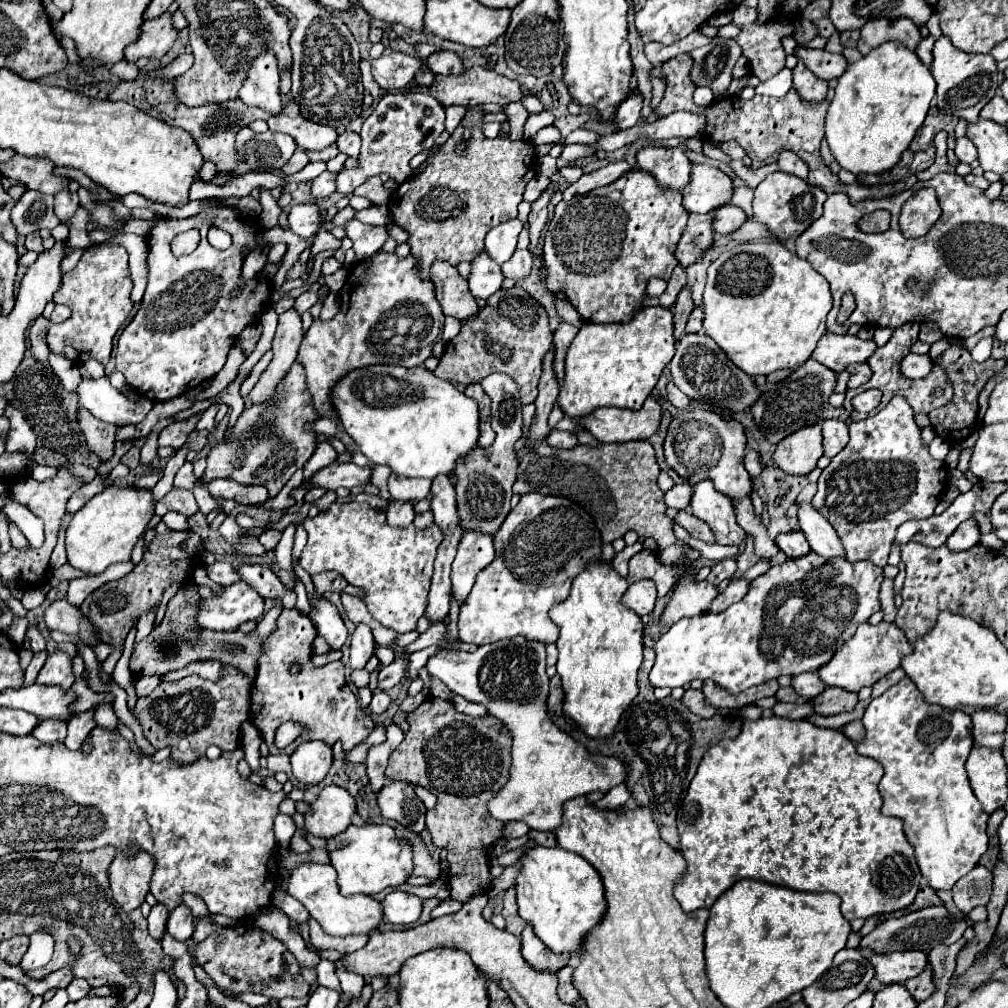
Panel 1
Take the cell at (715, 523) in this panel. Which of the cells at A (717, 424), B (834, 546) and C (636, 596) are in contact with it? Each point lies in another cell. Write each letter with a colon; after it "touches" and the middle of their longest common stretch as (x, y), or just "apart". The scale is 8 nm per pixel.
A: touches (714, 488)
B: apart
C: apart

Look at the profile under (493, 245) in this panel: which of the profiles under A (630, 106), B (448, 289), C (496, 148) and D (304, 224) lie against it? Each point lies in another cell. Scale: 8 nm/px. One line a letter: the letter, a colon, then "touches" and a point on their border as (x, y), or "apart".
A: apart
B: apart
C: touches (492, 228)
D: apart

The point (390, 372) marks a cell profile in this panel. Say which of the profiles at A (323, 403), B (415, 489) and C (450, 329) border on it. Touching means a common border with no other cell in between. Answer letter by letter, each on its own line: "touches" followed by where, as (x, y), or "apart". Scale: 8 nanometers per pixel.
A: touches (362, 367)
B: touches (412, 477)
C: apart

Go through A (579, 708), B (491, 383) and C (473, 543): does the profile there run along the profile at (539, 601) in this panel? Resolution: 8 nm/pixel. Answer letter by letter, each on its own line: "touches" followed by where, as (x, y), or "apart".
A: touches (557, 604)
B: touches (502, 522)
C: touches (482, 569)

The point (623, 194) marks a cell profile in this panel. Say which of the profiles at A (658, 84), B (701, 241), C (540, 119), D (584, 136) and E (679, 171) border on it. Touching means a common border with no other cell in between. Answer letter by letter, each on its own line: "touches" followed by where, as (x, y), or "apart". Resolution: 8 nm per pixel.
A: apart
B: touches (678, 240)
C: apart
D: apart
E: touches (656, 180)

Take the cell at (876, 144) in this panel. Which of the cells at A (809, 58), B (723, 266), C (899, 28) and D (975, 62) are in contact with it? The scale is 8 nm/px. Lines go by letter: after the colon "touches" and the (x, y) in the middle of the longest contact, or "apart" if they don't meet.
A: touches (843, 72)
B: apart
C: touches (887, 42)
D: touches (934, 80)

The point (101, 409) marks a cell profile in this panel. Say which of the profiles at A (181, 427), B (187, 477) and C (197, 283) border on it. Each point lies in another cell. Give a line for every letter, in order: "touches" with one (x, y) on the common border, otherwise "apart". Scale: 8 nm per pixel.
A: apart
B: apart
C: touches (148, 397)

